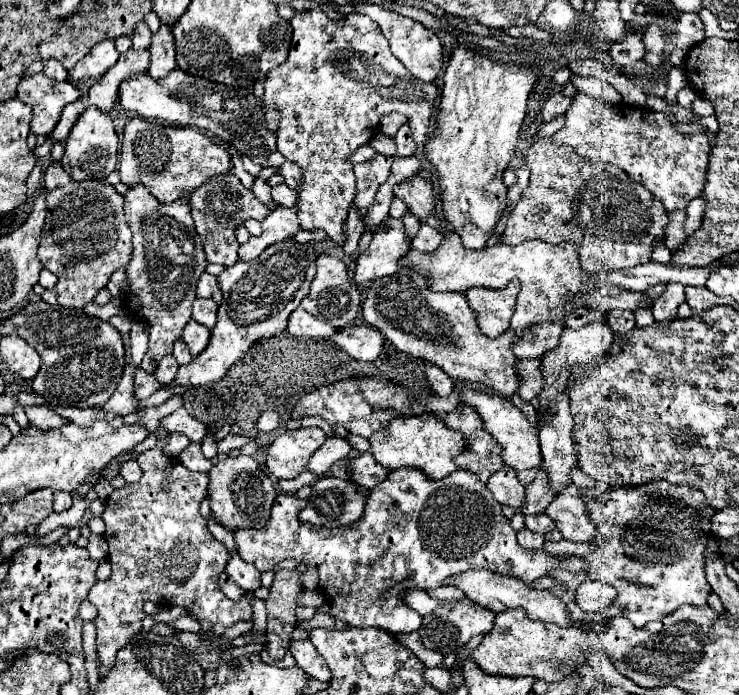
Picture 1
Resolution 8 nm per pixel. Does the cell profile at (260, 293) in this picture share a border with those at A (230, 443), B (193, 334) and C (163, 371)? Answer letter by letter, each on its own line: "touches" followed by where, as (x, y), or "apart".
A: apart
B: touches (205, 346)
C: touches (175, 375)

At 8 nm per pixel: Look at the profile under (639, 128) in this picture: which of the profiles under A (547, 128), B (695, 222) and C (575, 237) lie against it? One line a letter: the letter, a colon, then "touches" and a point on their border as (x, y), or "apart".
A: touches (561, 128)
B: touches (692, 199)
C: touches (613, 165)

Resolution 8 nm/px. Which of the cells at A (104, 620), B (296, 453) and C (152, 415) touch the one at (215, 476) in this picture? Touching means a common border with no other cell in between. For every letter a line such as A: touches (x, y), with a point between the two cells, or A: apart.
A: touches (207, 483)
B: touches (266, 469)
C: apart

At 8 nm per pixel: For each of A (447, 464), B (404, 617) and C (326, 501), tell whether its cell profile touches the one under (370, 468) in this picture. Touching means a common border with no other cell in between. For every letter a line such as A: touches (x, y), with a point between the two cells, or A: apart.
A: touches (378, 461)
B: touches (381, 480)
C: touches (354, 482)

